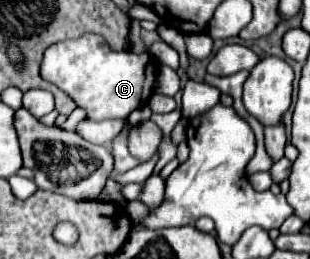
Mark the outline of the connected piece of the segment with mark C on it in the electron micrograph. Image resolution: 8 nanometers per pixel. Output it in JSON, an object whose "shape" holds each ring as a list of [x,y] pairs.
{"shape":[[[84,34],[76,40],[52,44],[44,52],[42,78],[68,92],[76,104],[88,112],[90,120],[116,120],[128,118],[130,112],[148,104],[150,96],[154,94],[152,86],[146,86],[146,68],[150,62],[152,58],[148,52],[114,52],[108,48],[102,36]]]}

